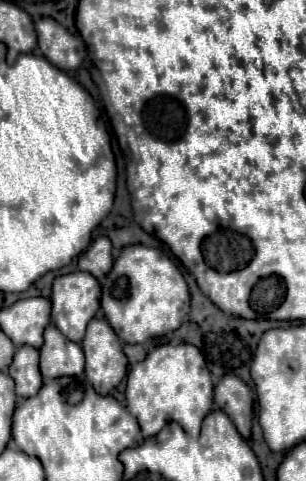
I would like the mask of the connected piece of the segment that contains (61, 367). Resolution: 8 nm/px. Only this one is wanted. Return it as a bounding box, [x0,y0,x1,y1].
[41,324,85,378]

